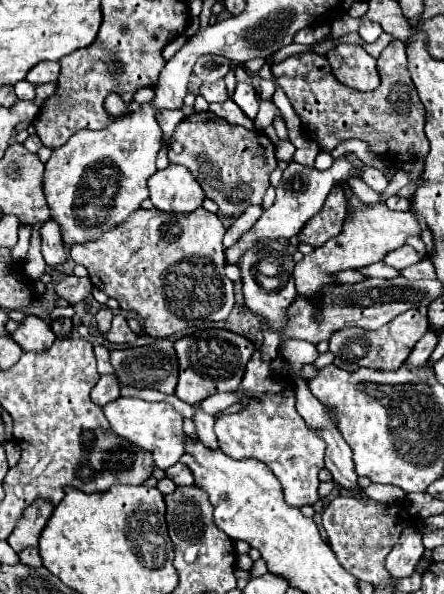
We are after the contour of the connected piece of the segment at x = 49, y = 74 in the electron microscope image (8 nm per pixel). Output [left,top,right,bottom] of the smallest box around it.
[27,61,59,85]

